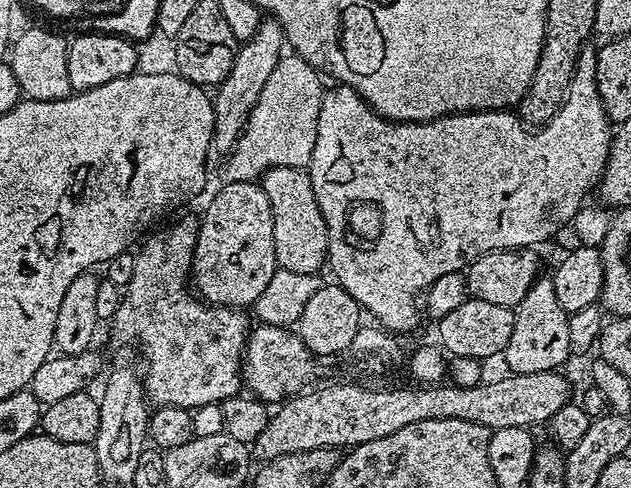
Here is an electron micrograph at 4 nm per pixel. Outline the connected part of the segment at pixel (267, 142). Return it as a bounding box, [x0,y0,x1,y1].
[222,55,324,183]

